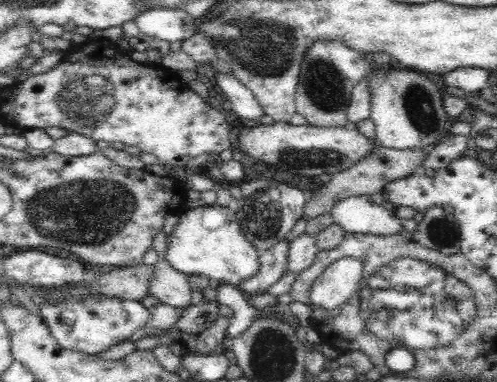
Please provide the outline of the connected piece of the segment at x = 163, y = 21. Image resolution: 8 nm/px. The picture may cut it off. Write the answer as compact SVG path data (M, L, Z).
M150 9L140 12L133 20L146 36L153 36L166 42L186 40L198 32L200 20L182 10Z

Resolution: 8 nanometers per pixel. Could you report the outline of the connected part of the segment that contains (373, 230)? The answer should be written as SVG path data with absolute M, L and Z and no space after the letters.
M366 196L340 200L330 213L345 233L388 236L404 229L403 220L392 214L390 209L368 201Z

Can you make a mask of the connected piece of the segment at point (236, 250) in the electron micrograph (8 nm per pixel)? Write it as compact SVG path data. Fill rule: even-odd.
M199 203L185 207L179 213L180 221L167 236L166 261L184 275L199 275L218 283L238 286L243 280L256 276L260 268L258 250L242 232L234 207Z

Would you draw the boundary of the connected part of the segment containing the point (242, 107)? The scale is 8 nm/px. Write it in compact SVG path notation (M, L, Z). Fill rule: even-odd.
M216 73L213 80L218 84L220 90L225 92L234 114L240 121L258 120L258 118L264 116L262 107L254 98L253 92L236 77Z

